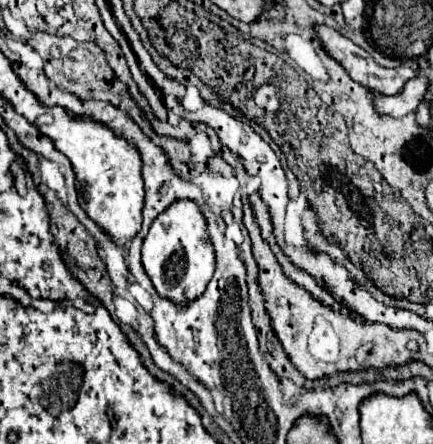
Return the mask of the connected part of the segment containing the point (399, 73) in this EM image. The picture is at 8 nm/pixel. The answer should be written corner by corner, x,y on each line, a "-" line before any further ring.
317,24
317,26
315,26
315,34
317,34
317,38
319,38
323,50
325,50
331,58
335,58
335,60
349,72
349,76
351,76
355,82
363,84
363,86
365,86
367,90
371,90
373,94
397,94
407,80
411,80
411,78
417,76
415,70
411,70
409,66
381,68
363,48
359,48
359,46
353,44
349,38
341,36
337,30
333,30
333,28
325,26
325,24

